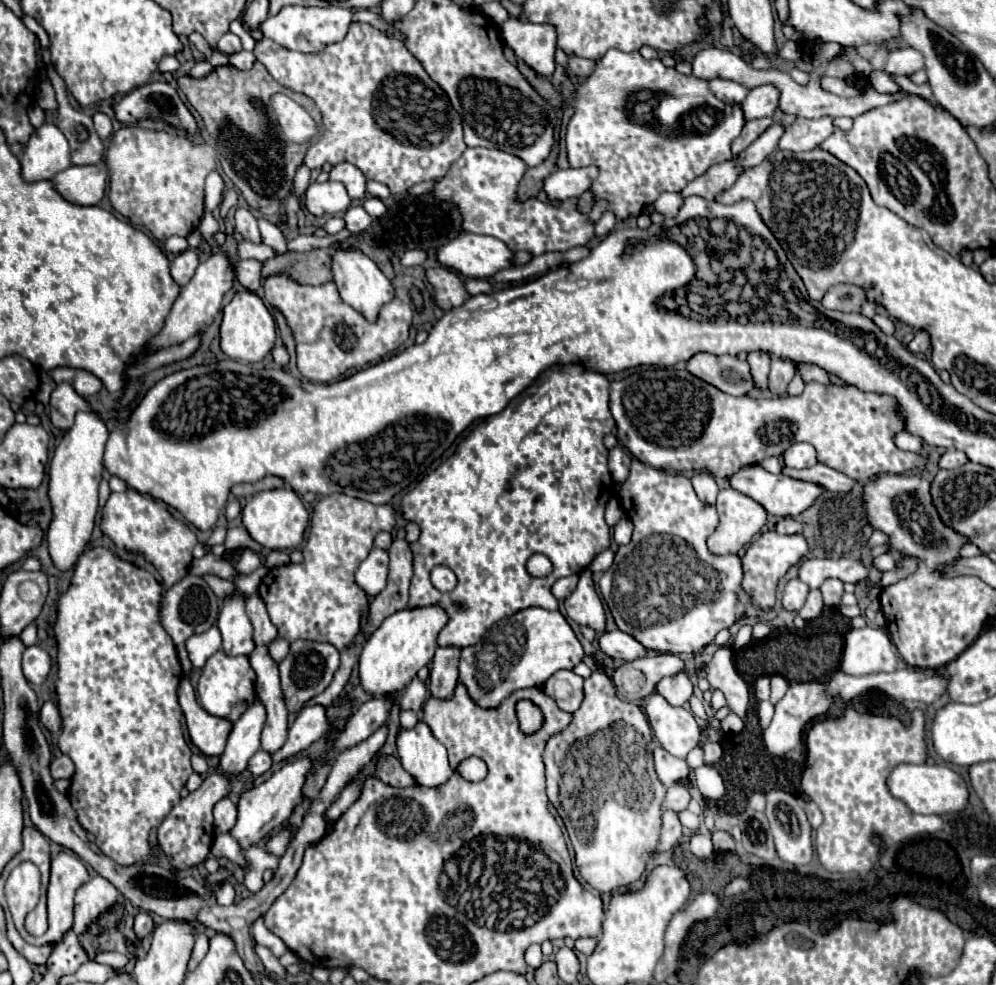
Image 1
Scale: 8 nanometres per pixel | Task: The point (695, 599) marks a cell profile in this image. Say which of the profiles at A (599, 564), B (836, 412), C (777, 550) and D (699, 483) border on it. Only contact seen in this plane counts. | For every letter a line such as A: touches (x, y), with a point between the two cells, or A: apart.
A: touches (612, 563)
B: touches (660, 469)
C: touches (741, 580)
D: touches (697, 495)

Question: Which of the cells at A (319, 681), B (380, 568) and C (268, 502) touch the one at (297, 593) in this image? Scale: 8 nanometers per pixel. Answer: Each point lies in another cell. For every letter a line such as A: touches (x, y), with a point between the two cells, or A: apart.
A: touches (316, 641)
B: touches (355, 572)
C: touches (307, 528)

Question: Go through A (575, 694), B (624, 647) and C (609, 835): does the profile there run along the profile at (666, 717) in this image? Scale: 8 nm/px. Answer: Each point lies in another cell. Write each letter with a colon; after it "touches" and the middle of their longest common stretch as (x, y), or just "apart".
A: apart
B: apart
C: touches (646, 717)

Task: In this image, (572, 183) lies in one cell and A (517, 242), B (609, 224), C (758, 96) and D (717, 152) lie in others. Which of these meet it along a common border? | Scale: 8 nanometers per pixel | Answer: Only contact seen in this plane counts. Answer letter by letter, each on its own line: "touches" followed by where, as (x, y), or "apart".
A: touches (561, 200)
B: apart
C: apart
D: touches (588, 165)

